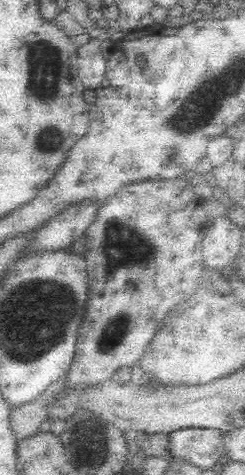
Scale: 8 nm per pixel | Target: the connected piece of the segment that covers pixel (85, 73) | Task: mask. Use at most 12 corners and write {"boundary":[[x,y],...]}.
{"boundary":[[98,38],[78,47],[78,74],[87,88],[105,80],[108,47]]}

